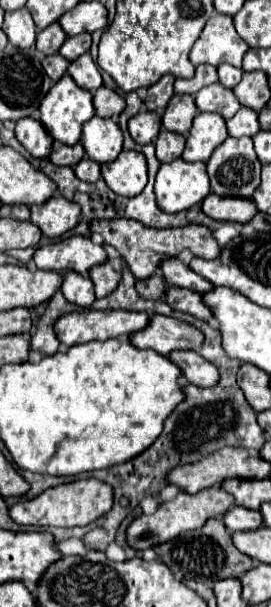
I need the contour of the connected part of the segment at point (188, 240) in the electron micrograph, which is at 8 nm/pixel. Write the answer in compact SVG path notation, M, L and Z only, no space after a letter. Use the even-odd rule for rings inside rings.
M112 219L112 221L94 221L90 229L94 233L102 233L104 241L112 245L118 253L122 253L124 261L128 263L136 279L152 277L152 273L160 267L164 259L178 257L178 253L184 249L192 251L194 257L202 257L202 259L216 259L222 249L218 241L214 239L212 231L204 225L186 225L186 227L176 227L176 229L152 229L132 219Z

